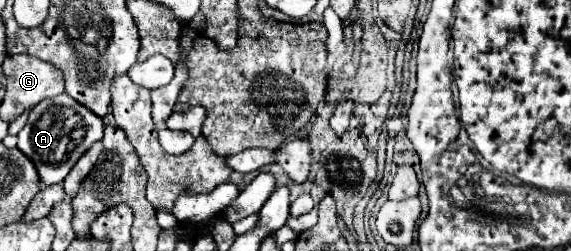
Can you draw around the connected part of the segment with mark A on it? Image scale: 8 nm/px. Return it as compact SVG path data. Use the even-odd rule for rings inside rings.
M63 94L53 100L43 100L39 106L35 106L29 112L27 124L17 134L17 138L17 148L35 164L41 184L51 186L63 182L69 170L77 164L77 160L97 140L103 138L103 122L99 116L75 102L69 94Z

